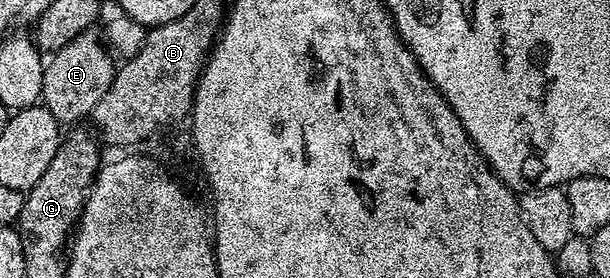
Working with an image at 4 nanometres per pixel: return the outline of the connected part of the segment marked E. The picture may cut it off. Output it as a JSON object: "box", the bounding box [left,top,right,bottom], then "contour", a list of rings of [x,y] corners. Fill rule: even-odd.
{"box":[41,28,115,127],"contour":[[[89,28],[71,39],[69,43],[58,49],[44,62],[45,74],[41,88],[41,101],[55,115],[62,126],[69,127],[90,116],[94,107],[107,95],[107,87],[111,87],[115,64],[114,54],[107,48],[102,34],[96,28]]]}

